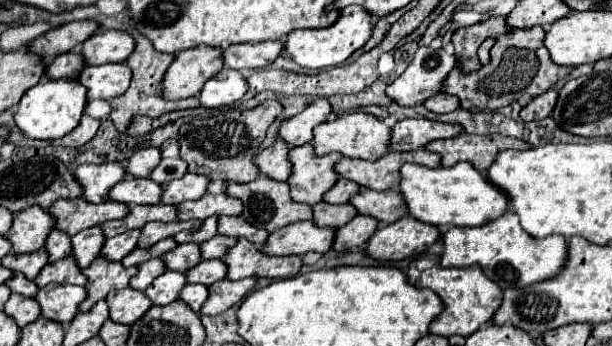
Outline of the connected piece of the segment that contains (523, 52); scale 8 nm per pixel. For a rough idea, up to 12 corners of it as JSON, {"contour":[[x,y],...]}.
{"contour":[[505,28],[490,62],[455,66],[441,92],[463,110],[539,96],[573,68],[543,48],[545,30]]}

